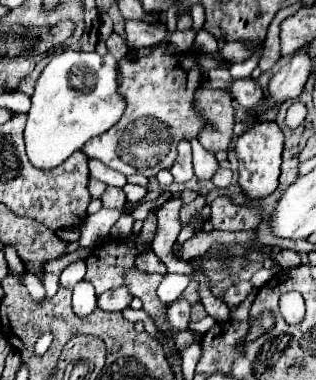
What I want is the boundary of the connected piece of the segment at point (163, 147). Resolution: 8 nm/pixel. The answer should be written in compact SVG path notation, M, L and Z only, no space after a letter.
M159 45L151 49L147 57L123 57L119 61L121 65L121 85L119 85L119 95L125 101L125 113L119 119L119 125L111 129L111 133L103 133L103 137L93 137L83 145L83 153L87 159L97 159L105 163L107 167L123 173L123 175L135 175L141 173L145 177L155 177L161 169L169 169L177 157L177 143L181 139L191 139L197 137L199 129L203 127L203 119L199 113L193 109L193 93L201 85L201 65L197 65L197 55L181 57L181 55L165 55L167 45Z

